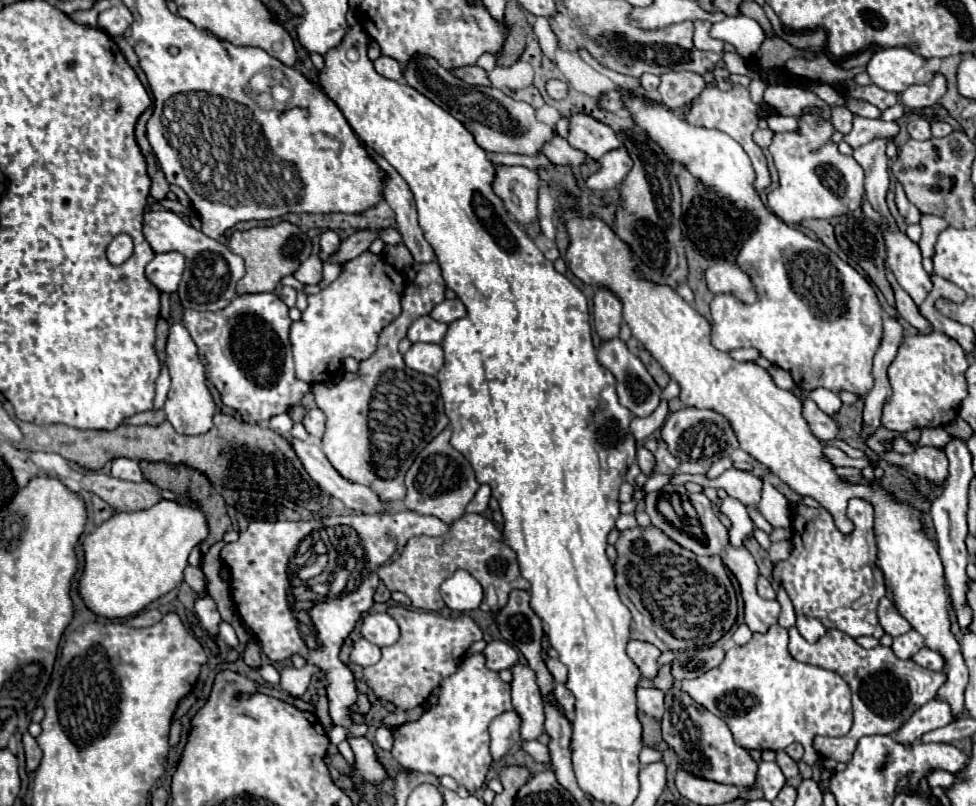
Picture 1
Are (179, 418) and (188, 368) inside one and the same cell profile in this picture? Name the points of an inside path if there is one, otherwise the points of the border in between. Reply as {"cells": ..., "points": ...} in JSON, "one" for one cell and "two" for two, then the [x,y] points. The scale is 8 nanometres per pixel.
{"cells":"one","points":[[179,395]]}

